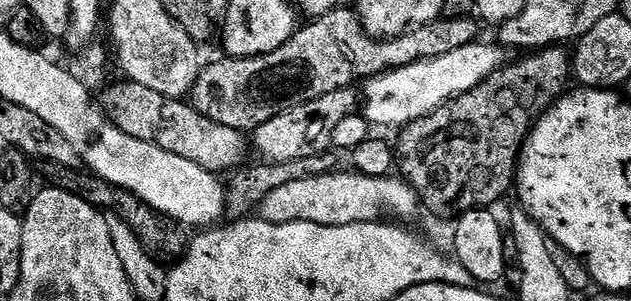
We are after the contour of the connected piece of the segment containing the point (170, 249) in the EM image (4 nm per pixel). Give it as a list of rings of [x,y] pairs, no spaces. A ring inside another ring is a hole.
[[[48,164],[46,169],[48,175],[55,180],[52,182],[63,187],[69,186],[70,192],[77,194],[81,199],[85,199],[89,204],[94,205],[96,209],[113,212],[125,223],[129,223],[129,227],[135,232],[137,239],[141,239],[141,247],[145,247],[145,251],[149,251],[149,255],[158,265],[171,267],[183,260],[183,255],[189,248],[189,236],[187,237],[188,230],[179,222],[157,212],[153,207],[145,204],[142,199],[133,196],[129,191],[111,185],[108,181],[102,181],[97,176],[88,175],[83,171],[70,173],[52,164]]]

